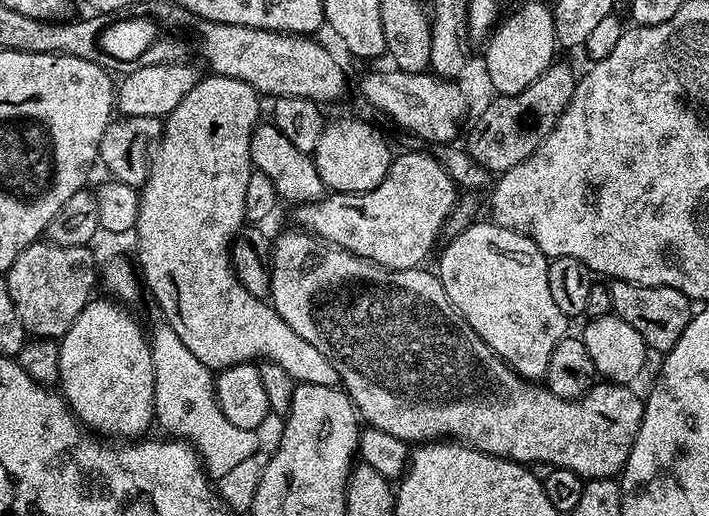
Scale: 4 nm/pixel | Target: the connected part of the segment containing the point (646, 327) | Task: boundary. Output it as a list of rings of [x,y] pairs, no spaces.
[[[612,280],[608,294],[612,299],[611,311],[622,322],[629,323],[653,353],[668,353],[678,342],[678,338],[682,338],[682,331],[692,317],[692,302],[688,296],[666,286],[642,286],[625,280]]]

